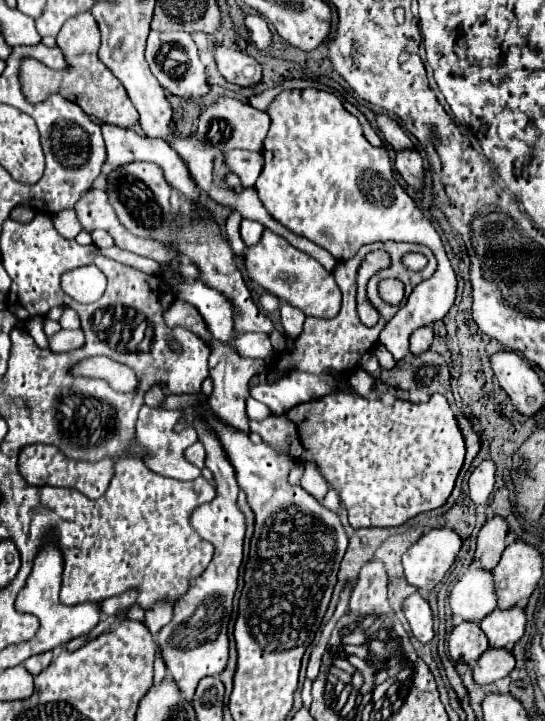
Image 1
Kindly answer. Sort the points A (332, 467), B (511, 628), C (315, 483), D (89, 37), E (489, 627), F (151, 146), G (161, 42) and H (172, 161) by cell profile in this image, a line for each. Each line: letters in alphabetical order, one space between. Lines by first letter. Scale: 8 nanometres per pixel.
A
B E
C
D
F H
G

